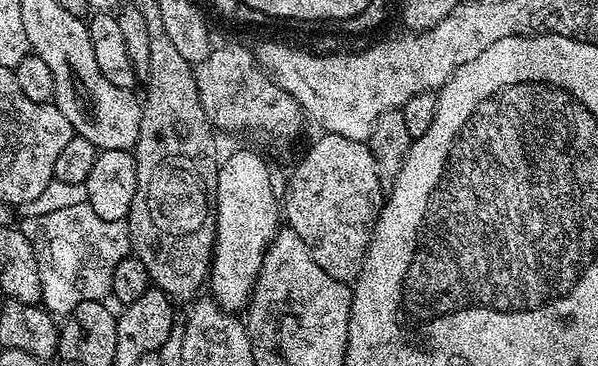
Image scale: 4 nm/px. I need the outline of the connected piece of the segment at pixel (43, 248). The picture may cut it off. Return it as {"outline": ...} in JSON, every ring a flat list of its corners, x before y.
{"outline":[[88,201,50,214,22,218,19,228,35,253,36,267,39,268,42,305,47,312,59,318,68,316,80,303,104,301,111,292,111,276,114,274,115,265,127,258,132,251,128,223,100,219]]}

